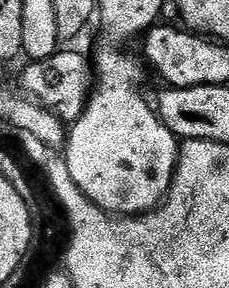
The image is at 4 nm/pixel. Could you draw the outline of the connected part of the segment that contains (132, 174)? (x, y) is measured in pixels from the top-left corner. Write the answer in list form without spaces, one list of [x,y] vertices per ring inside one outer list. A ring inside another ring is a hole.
[[[104,45],[96,53],[96,61],[94,57],[94,88],[91,90],[88,105],[84,108],[84,113],[71,126],[70,132],[66,137],[66,160],[68,170],[70,171],[70,179],[74,179],[77,187],[89,197],[93,203],[113,215],[143,215],[152,212],[163,202],[168,195],[168,189],[172,185],[172,176],[176,173],[176,162],[180,160],[181,142],[170,131],[170,127],[166,127],[162,123],[160,116],[156,114],[155,108],[139,93],[140,84],[144,81],[144,69],[146,65],[139,56],[137,58],[132,53],[127,53],[124,49],[119,49],[116,45]]]

